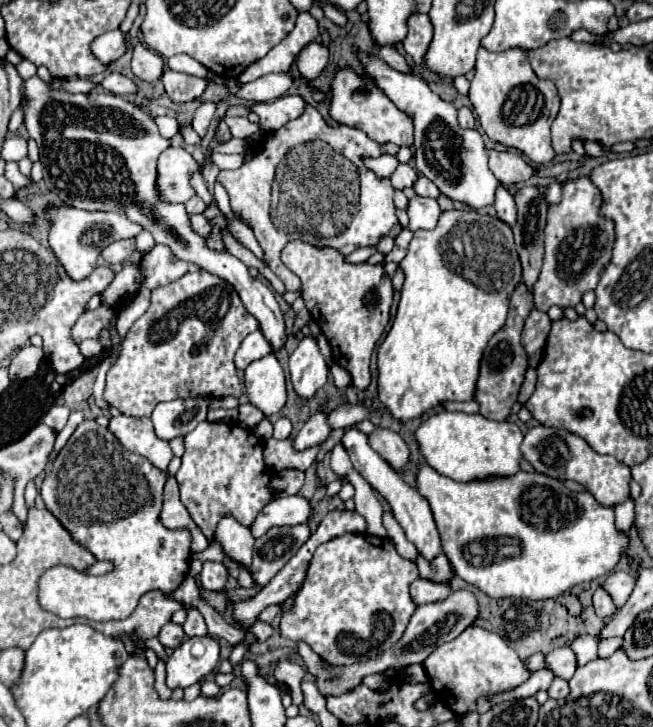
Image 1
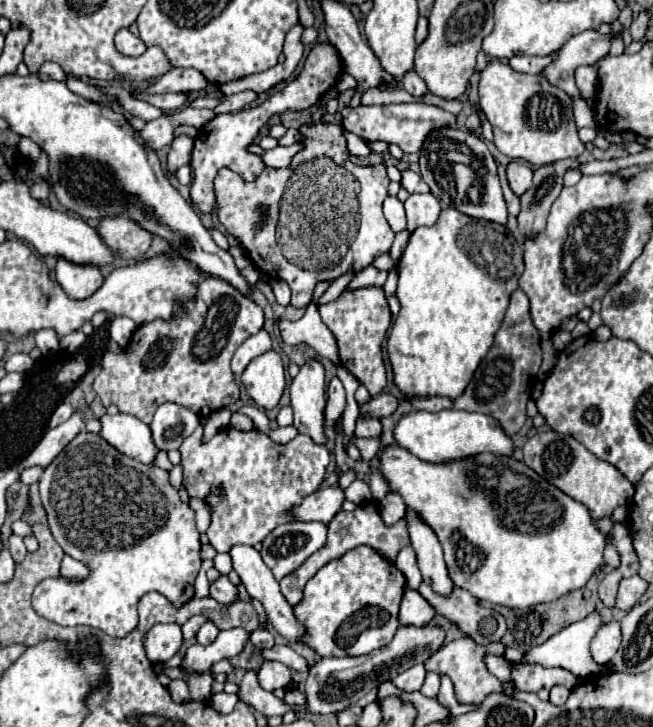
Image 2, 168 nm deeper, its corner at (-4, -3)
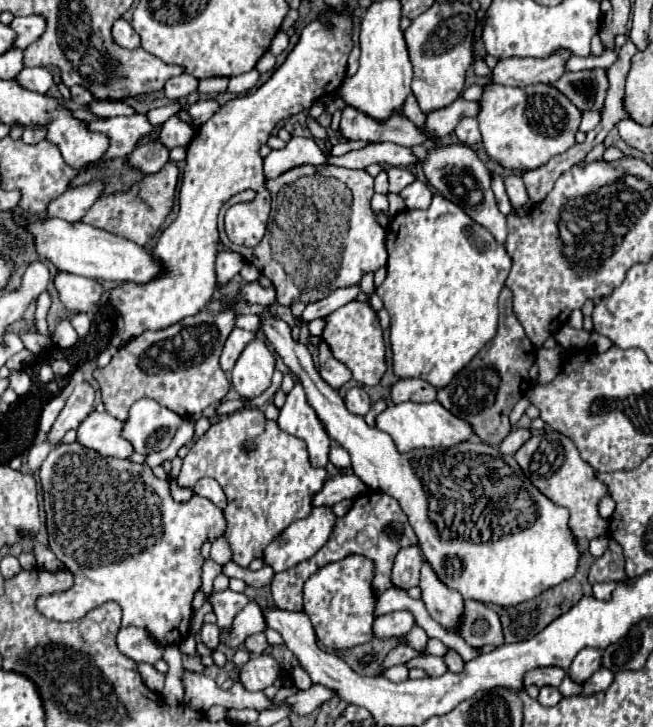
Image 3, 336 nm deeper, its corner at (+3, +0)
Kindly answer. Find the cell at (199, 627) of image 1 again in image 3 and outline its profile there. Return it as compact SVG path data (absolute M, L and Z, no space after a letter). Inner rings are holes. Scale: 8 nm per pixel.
M203 625L201 637L203 637L203 643L207 647L211 647L211 649L217 649L217 645L221 643L219 641L219 627L217 625Z

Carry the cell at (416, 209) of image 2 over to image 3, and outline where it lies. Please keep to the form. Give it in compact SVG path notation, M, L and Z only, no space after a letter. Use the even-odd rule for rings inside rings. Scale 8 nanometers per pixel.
M415 179L411 185L407 185L401 193L399 193L407 205L407 209L427 209L431 203L431 189L427 183Z

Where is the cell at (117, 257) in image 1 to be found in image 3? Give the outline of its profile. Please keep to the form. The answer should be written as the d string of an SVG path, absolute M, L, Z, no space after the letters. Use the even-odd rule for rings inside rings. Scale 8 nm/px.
M169 161L161 171L153 175L145 175L143 181L131 185L131 189L117 191L97 199L95 205L89 209L89 213L85 213L81 221L99 229L107 229L109 233L125 237L137 245L147 245L163 225L165 217L171 213L177 179L179 179L179 169L173 161Z

